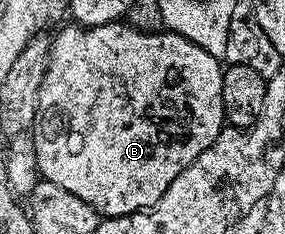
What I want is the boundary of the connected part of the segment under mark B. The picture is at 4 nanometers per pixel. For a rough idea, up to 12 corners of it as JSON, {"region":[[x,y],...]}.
{"region":[[121,20],[52,35],[38,175],[147,210],[227,125],[222,63]]}

